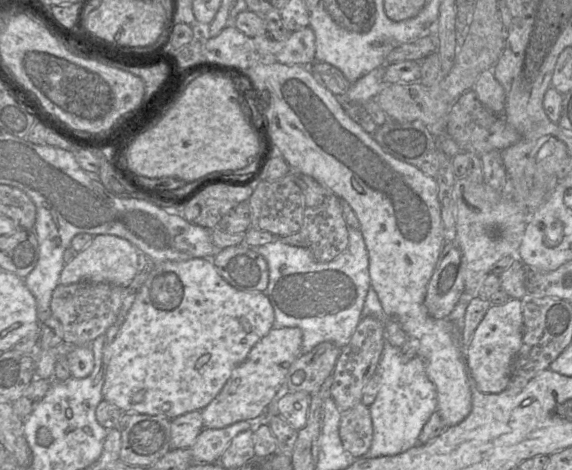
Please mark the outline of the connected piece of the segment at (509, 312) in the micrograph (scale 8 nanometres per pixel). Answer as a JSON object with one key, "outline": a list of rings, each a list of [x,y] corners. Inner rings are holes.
{"outline":[[[509,299],[503,305],[490,306],[465,348],[467,370],[481,392],[500,393],[507,388],[513,361],[522,345],[522,334],[521,300]]]}

